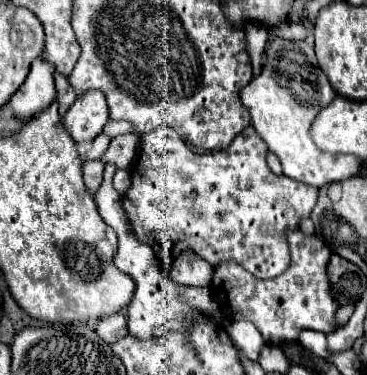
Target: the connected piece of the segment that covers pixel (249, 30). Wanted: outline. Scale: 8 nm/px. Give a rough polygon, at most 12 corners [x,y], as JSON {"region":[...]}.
{"region":[[245,28],[247,52],[253,76],[261,70],[262,52],[268,38],[265,28]]}

